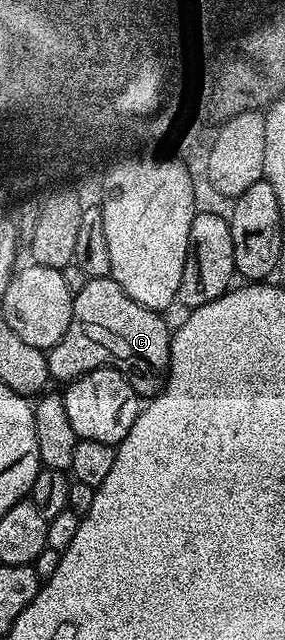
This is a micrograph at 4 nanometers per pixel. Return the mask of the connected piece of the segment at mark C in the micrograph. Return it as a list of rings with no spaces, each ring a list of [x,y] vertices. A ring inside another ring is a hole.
[[[108,276],[90,278],[82,290],[72,297],[72,317],[70,326],[66,326],[66,334],[52,348],[47,349],[48,375],[53,381],[71,382],[84,376],[95,368],[117,368],[130,382],[130,386],[141,398],[157,396],[164,386],[168,374],[168,359],[172,345],[172,332],[166,326],[163,315],[159,311],[134,302],[118,286],[118,282]]]

